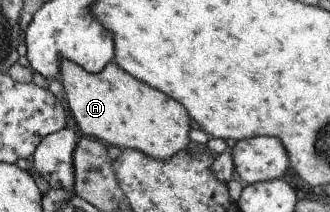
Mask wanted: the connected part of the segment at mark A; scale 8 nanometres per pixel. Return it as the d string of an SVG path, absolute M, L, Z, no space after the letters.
M62 58L57 79L64 87L64 105L70 109L74 121L84 135L106 141L120 150L135 149L159 160L175 156L180 150L187 148L191 128L186 109L178 101L160 93L158 89L152 89L144 85L142 81L136 81L136 77L130 77L128 73L124 73L124 69L120 69L116 63L108 63L100 73L95 74L81 68L75 61Z

